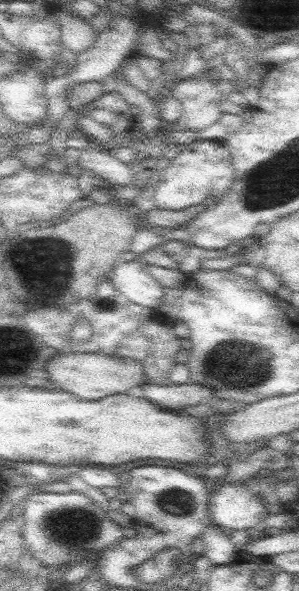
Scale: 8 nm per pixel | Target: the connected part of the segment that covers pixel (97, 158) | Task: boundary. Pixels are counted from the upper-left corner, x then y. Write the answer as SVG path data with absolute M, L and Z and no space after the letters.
M89 145L77 153L77 162L82 170L94 172L98 180L108 180L110 184L133 182L134 171L130 165L120 162L108 151L94 151Z

